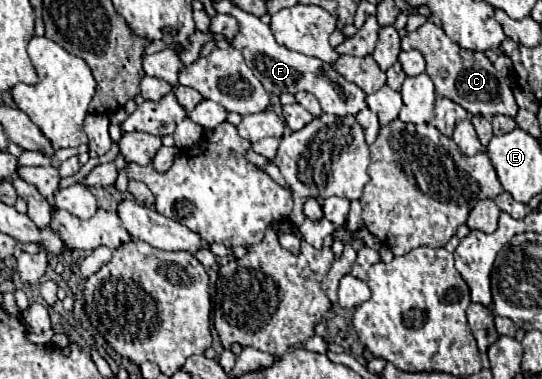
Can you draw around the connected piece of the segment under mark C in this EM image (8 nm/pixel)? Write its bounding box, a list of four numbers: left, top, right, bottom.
[403,22,519,118]

